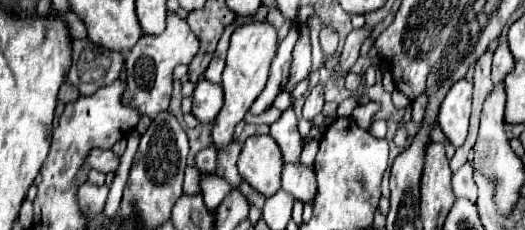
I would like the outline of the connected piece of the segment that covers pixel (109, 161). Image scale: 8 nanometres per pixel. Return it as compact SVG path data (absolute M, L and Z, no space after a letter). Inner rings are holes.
M95 148L95 150L91 150L85 164L89 164L95 170L101 170L101 172L115 172L115 168L119 168L119 156L115 156L113 150Z

